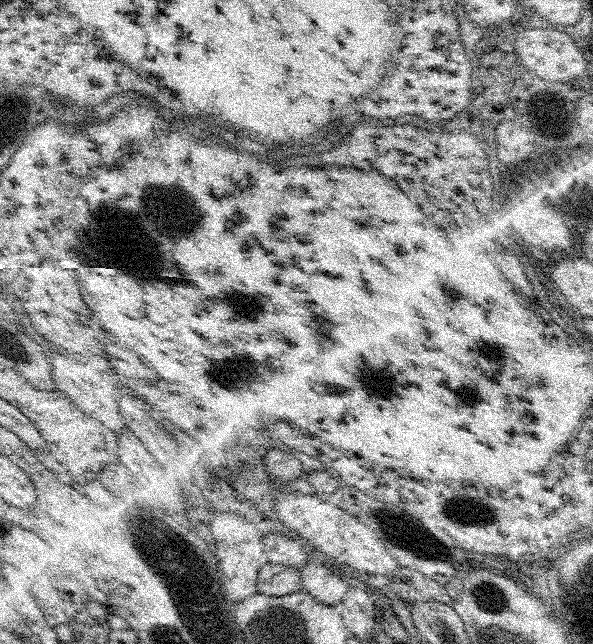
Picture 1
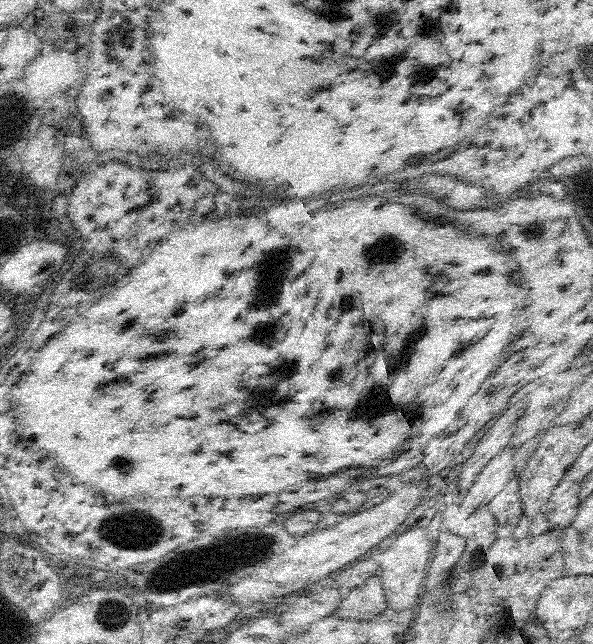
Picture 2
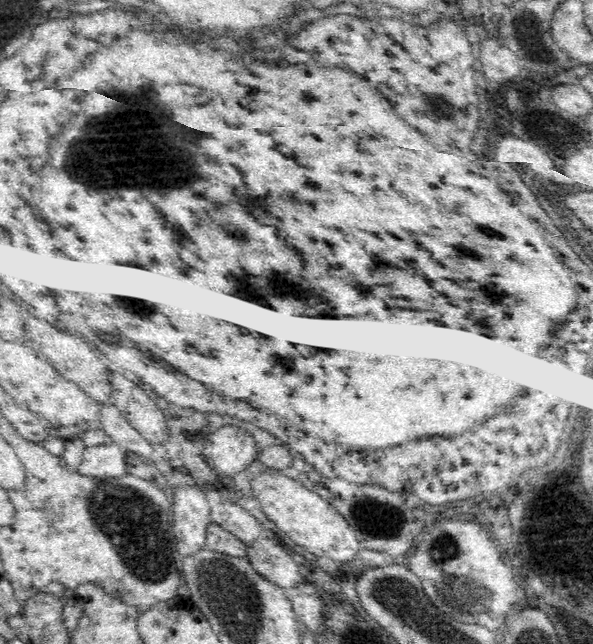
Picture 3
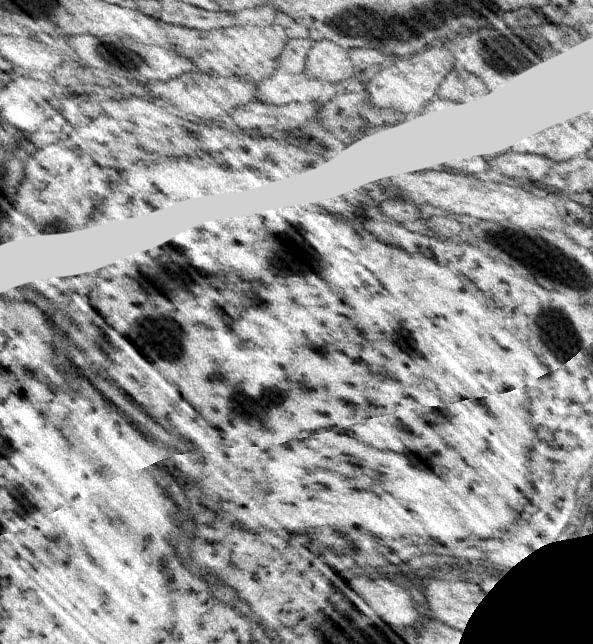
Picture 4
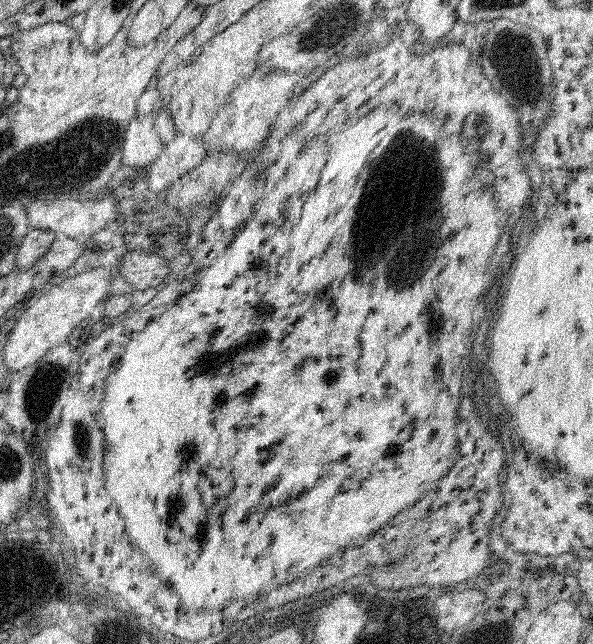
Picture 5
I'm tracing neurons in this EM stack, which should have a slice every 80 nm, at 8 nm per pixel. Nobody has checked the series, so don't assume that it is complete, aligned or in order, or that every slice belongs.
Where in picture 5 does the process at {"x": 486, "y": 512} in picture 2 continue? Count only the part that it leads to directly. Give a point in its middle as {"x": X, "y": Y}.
{"x": 142, "y": 143}

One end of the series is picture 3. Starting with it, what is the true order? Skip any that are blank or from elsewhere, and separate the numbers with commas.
3, 5, 1, 4, 2

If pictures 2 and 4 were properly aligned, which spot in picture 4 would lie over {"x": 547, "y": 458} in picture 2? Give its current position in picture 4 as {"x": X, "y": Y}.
{"x": 229, "y": 54}

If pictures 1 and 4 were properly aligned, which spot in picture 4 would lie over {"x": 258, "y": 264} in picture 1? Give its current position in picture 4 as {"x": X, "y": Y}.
{"x": 259, "y": 373}

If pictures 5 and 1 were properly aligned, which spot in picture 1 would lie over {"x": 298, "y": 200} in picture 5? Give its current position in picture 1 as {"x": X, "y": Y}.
{"x": 156, "y": 345}

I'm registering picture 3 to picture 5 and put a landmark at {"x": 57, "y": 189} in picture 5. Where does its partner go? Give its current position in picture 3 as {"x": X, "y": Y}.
{"x": 162, "y": 525}

